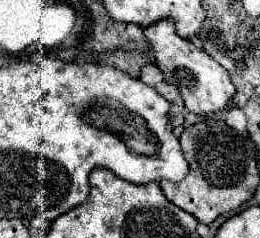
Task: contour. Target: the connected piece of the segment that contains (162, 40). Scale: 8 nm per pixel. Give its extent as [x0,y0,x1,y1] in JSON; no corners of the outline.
[144,20,236,116]

